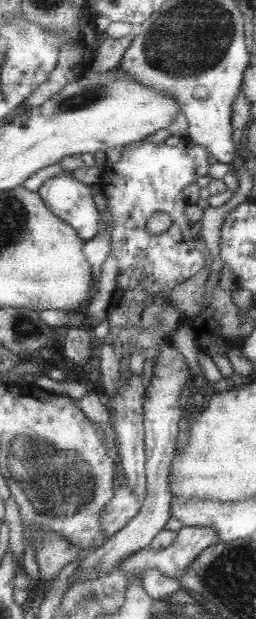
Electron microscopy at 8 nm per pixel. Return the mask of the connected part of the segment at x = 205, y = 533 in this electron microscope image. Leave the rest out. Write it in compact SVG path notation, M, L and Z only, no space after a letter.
M183 526L177 532L176 541L171 546L160 551L144 549L132 555L120 570L126 574L140 576L144 570L154 568L165 576L182 579L200 554L216 542L218 536L213 528Z

